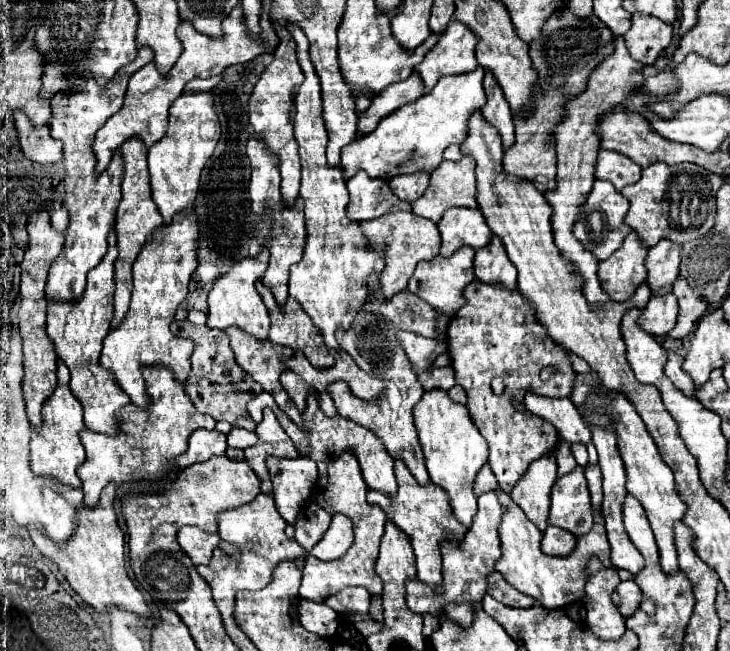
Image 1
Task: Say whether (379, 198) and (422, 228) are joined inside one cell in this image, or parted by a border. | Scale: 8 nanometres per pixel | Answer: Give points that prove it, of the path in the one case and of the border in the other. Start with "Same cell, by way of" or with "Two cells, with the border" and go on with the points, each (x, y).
Two cells, with the border (359, 222), (366, 221), (369, 219), (376, 219), (381, 215), (385, 215), (385, 213), (390, 213), (391, 211), (401, 210), (411, 212)

